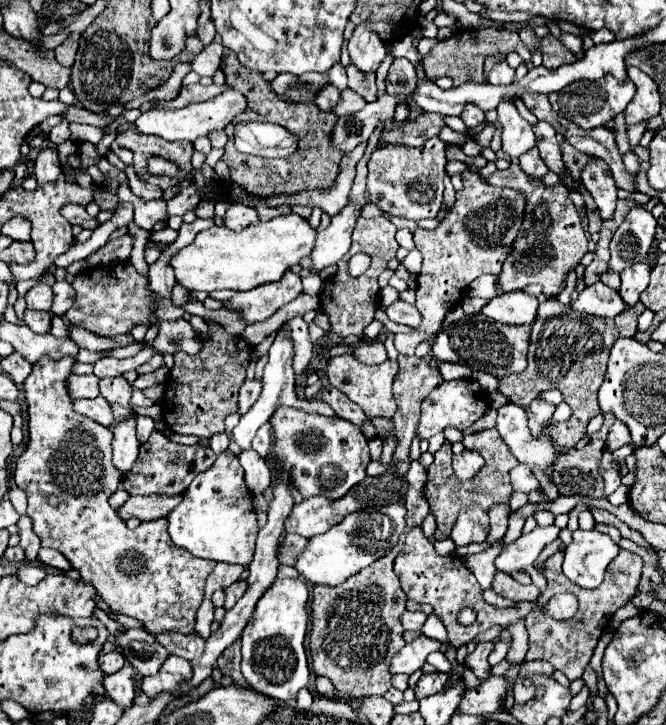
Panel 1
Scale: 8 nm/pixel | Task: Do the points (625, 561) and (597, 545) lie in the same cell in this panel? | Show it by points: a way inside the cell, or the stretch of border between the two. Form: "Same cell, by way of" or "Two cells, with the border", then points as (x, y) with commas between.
Two cells, with the border (563, 553), (561, 569), (563, 575), (570, 582), (577, 584), (583, 589), (594, 589), (602, 584), (607, 567), (620, 553), (621, 549)

